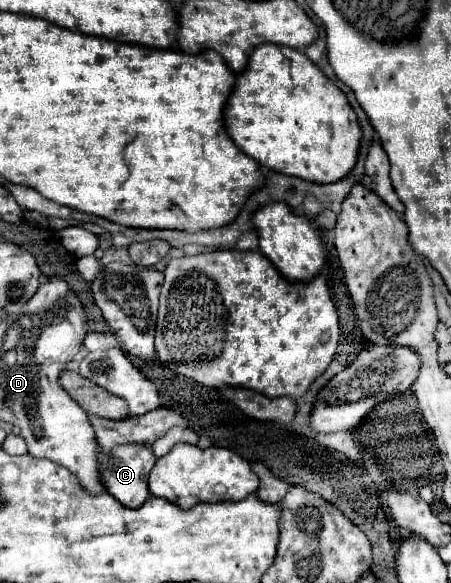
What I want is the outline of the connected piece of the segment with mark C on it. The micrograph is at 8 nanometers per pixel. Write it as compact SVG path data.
M116 445L108 453L98 451L96 455L100 465L100 481L110 495L114 495L122 505L138 509L150 495L148 491L148 473L156 463L150 445Z

